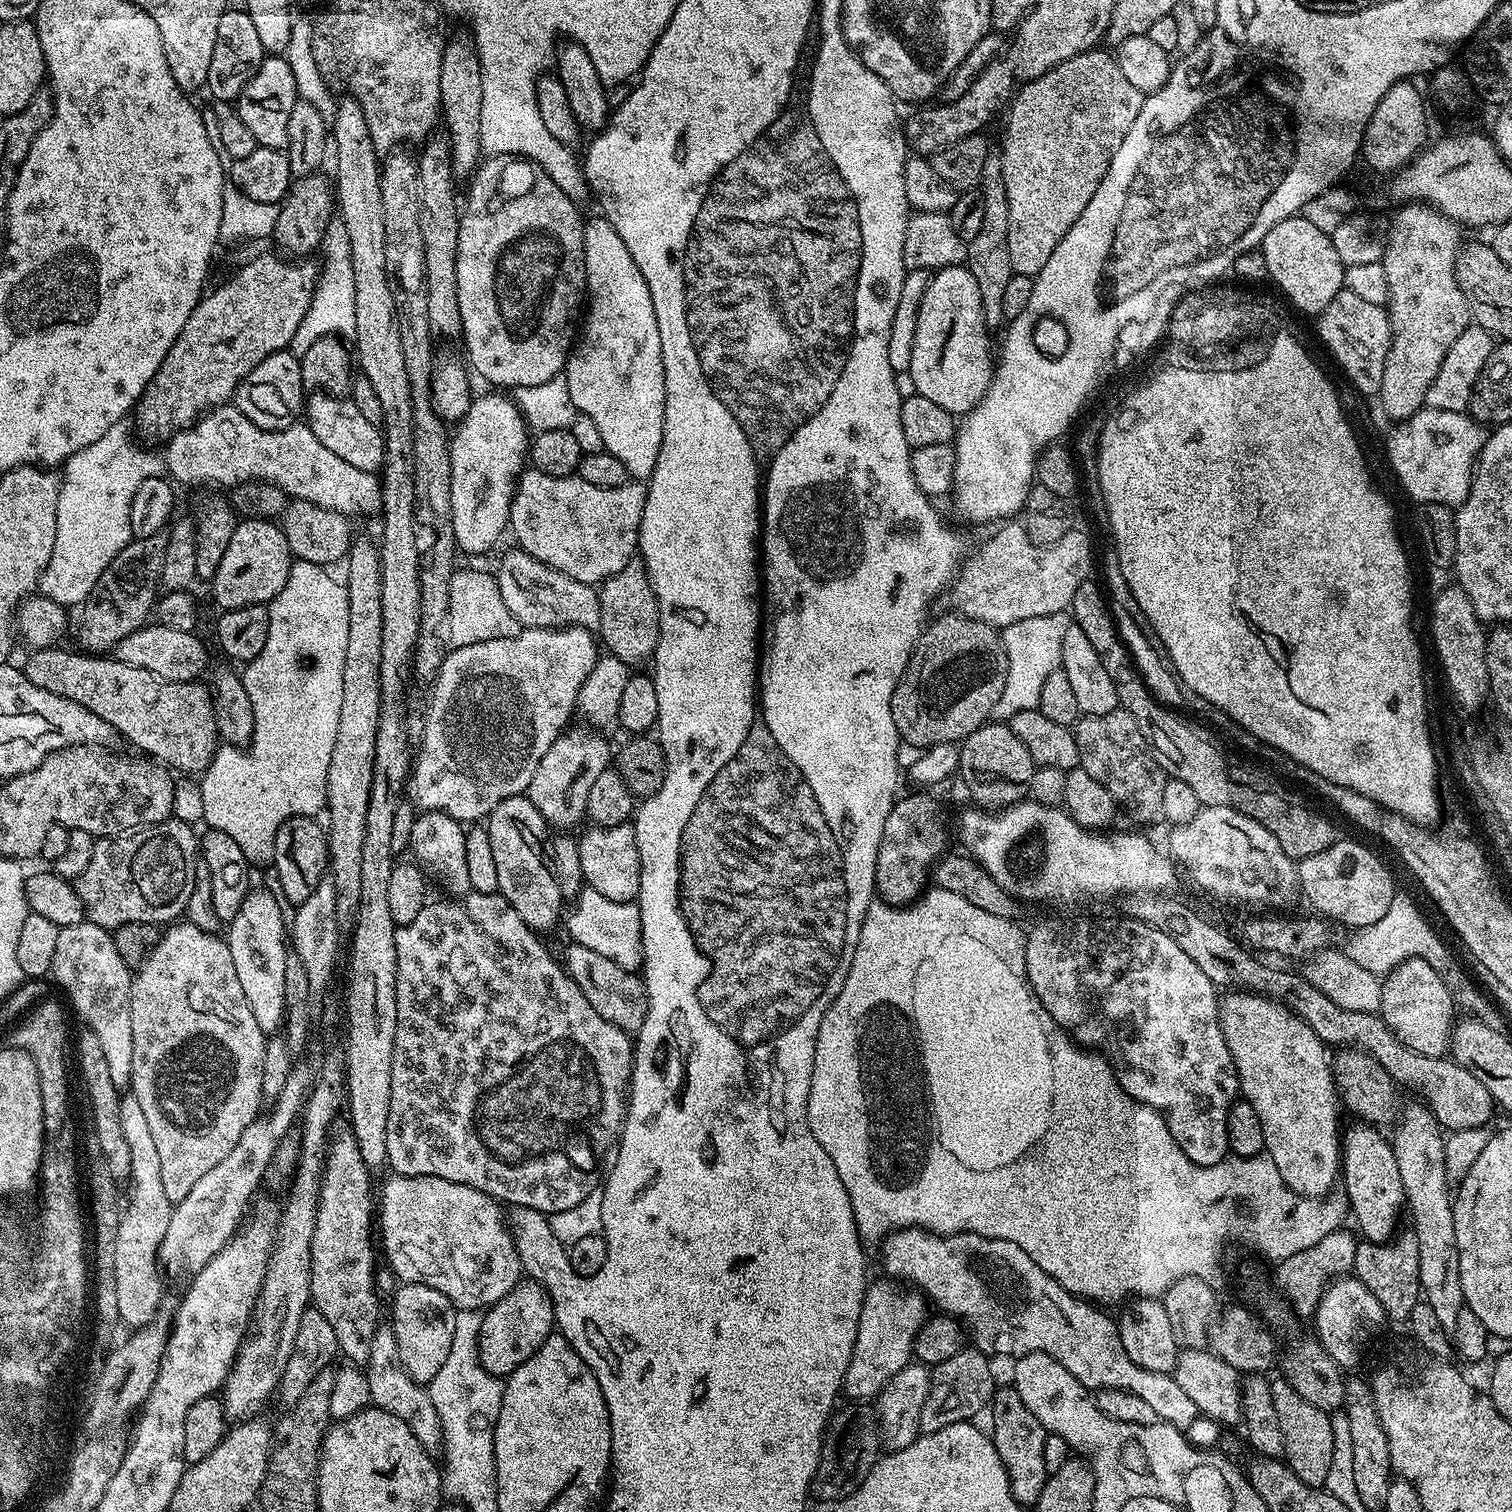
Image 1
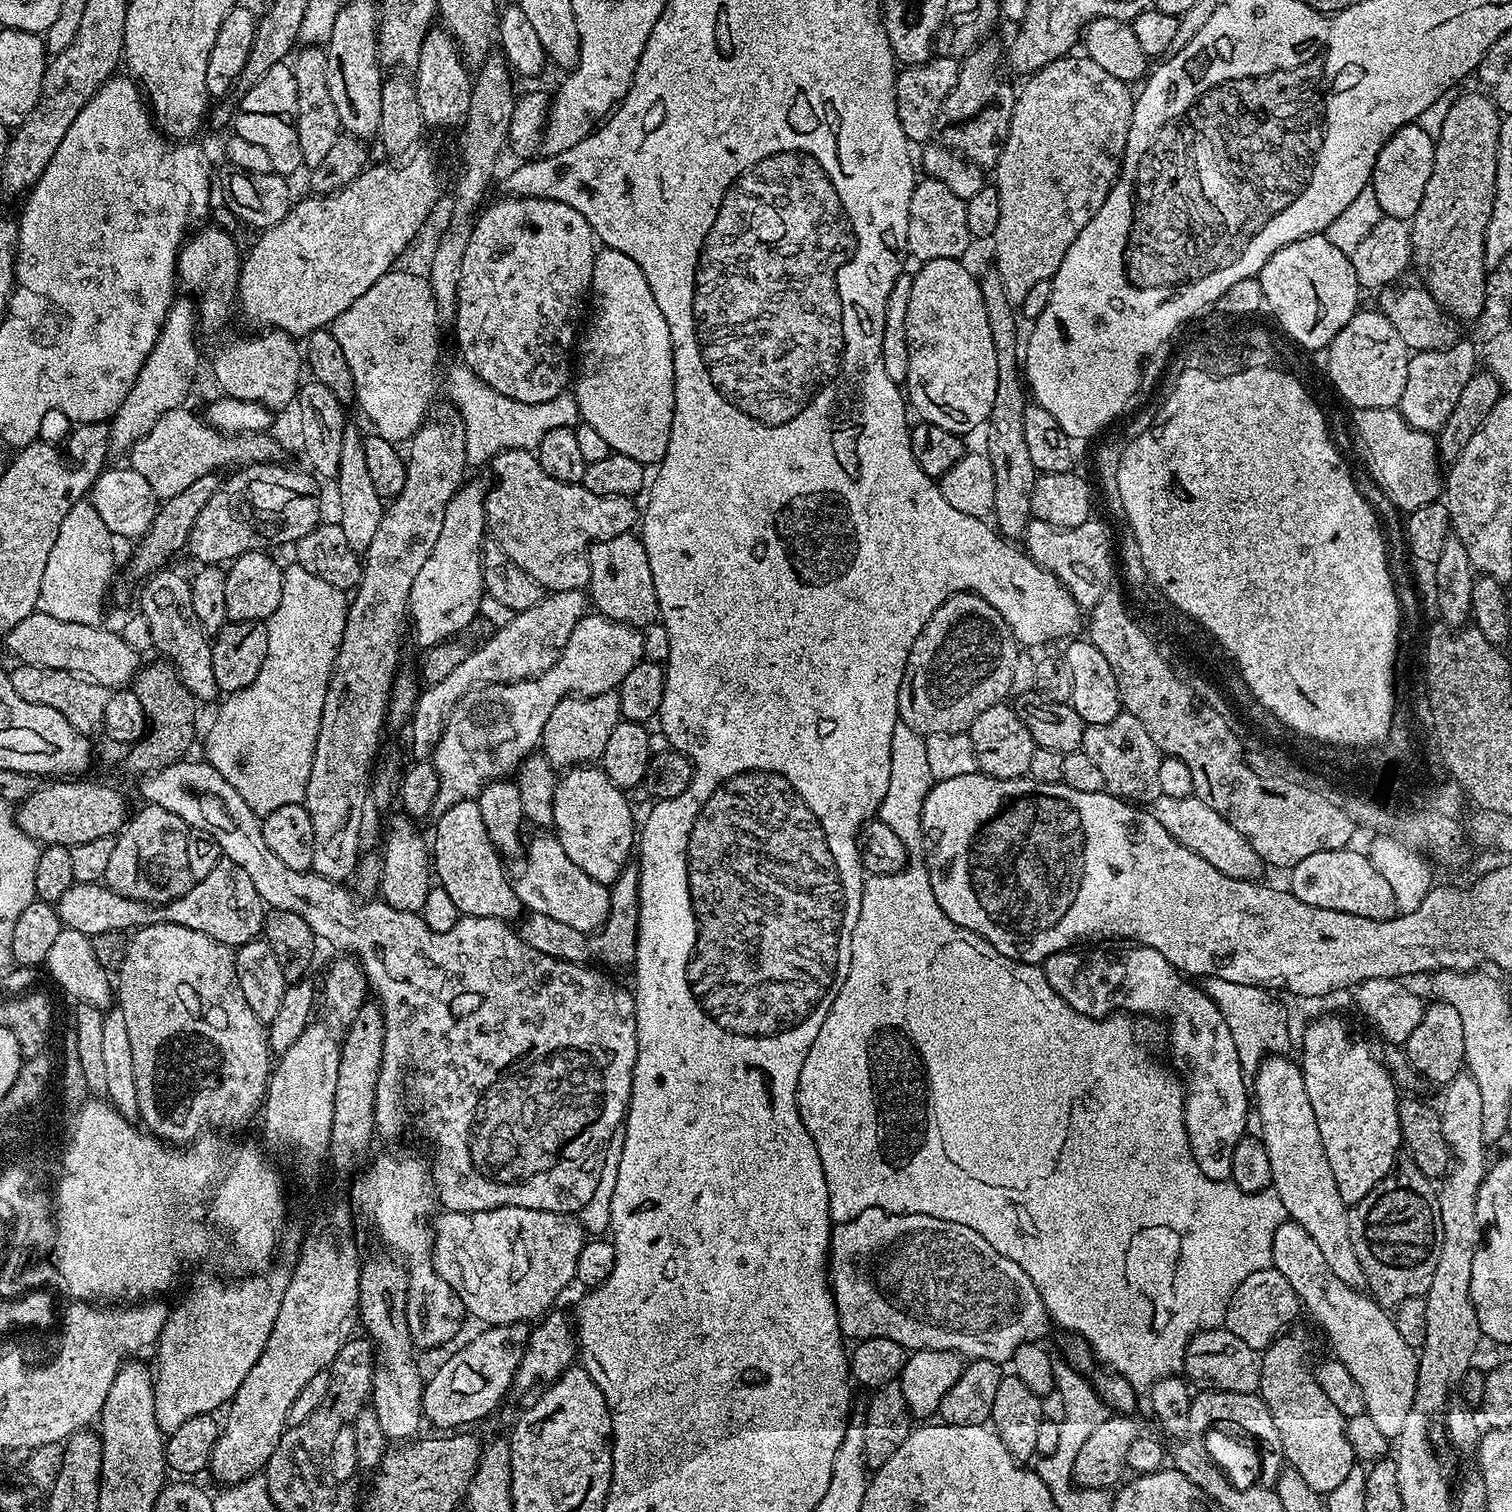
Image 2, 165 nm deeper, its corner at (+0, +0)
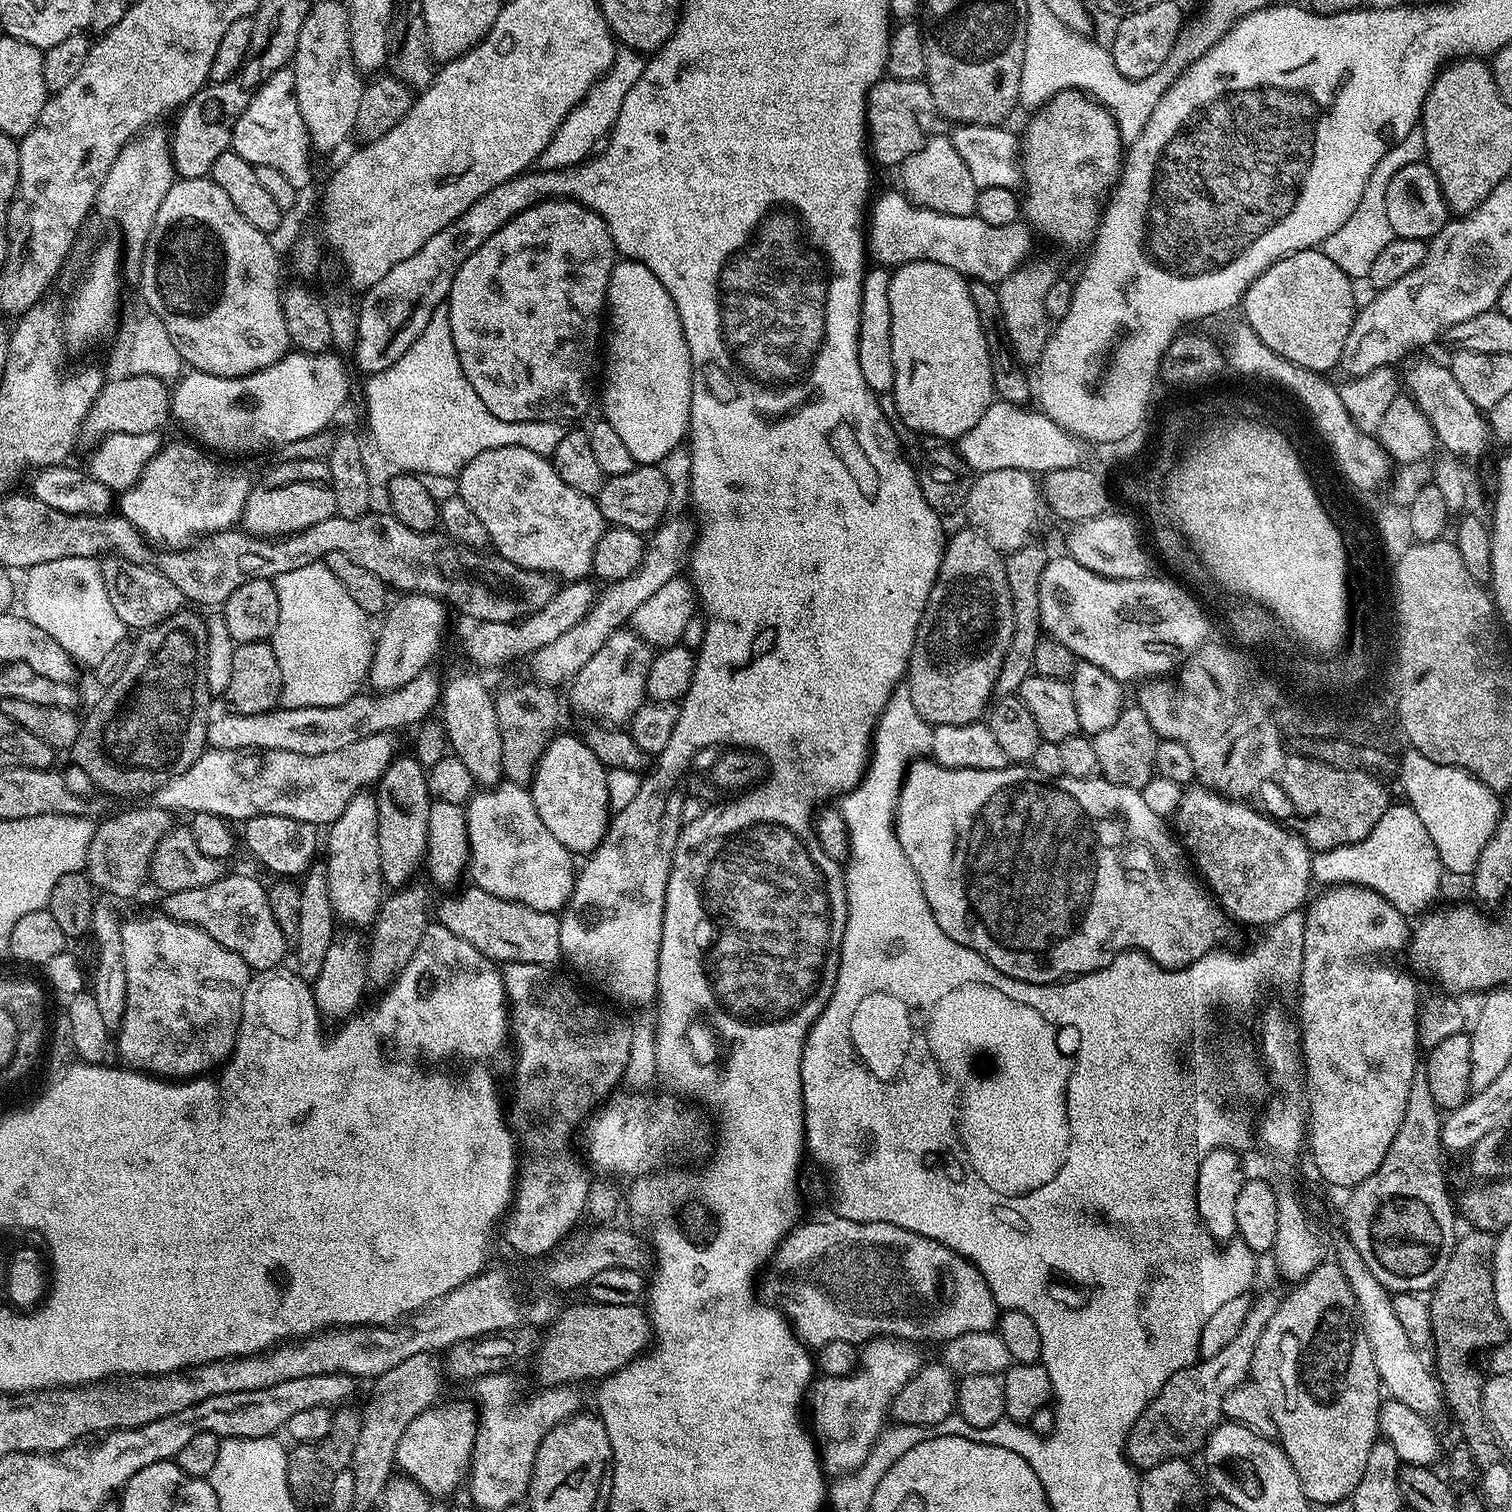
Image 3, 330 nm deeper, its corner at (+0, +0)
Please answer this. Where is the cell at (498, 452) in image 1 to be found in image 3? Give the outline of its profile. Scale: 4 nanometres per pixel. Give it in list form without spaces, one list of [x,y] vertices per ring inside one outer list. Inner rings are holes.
[[[404,594],[399,599],[396,605],[393,603],[383,613],[379,621],[380,632],[378,628],[374,636],[366,684],[376,694],[406,686],[406,682],[418,678],[418,674],[422,674],[431,665],[428,663],[436,656],[440,635],[443,634],[444,623],[448,620],[449,609],[436,596]]]

